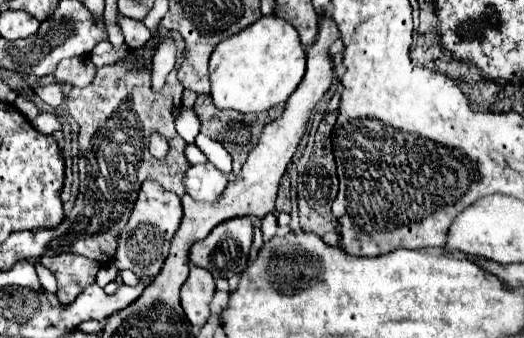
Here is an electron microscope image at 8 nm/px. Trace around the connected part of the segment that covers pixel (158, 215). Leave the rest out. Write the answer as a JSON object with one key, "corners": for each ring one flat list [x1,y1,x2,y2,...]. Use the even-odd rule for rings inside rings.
{"corners":[[144,180,142,188,138,192,138,200,130,212,130,220,120,230,114,264,120,270,126,270,126,268,132,270,138,278,142,278,142,276,154,278,160,272,160,268,168,256,170,240,172,240,174,232,178,230,180,220,182,220,182,204,180,204,178,194,164,190,154,180]]}

